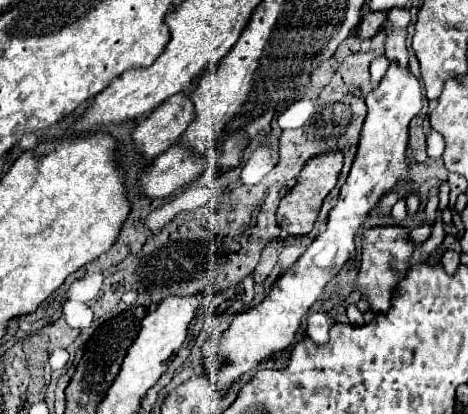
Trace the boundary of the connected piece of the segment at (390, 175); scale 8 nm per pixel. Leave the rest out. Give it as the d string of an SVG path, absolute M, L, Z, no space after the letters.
M392 62L380 86L366 96L366 106L368 114L362 126L358 152L348 180L340 188L338 202L328 214L326 230L274 282L266 300L232 320L218 340L214 354L202 356L206 376L218 390L230 388L240 380L242 374L254 370L260 362L292 344L296 330L300 328L300 322L308 314L310 306L320 300L326 284L342 270L342 266L356 256L356 232L362 228L370 210L374 210L380 198L396 184L408 180L408 124L422 108L420 82L410 74L408 68L400 68L396 62Z

